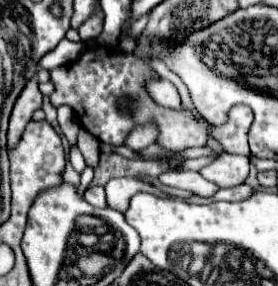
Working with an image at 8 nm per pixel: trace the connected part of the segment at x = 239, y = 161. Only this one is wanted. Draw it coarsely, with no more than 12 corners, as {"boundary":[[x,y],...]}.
{"boundary":[[221,154],[199,173],[221,186],[245,182],[247,156]]}

